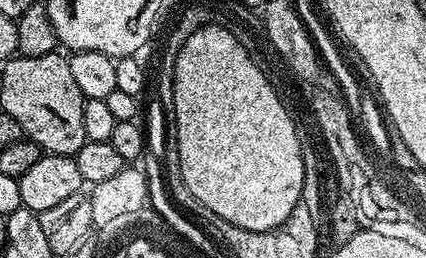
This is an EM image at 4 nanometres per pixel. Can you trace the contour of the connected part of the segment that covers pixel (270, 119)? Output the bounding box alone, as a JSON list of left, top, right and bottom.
[174,22,305,232]

